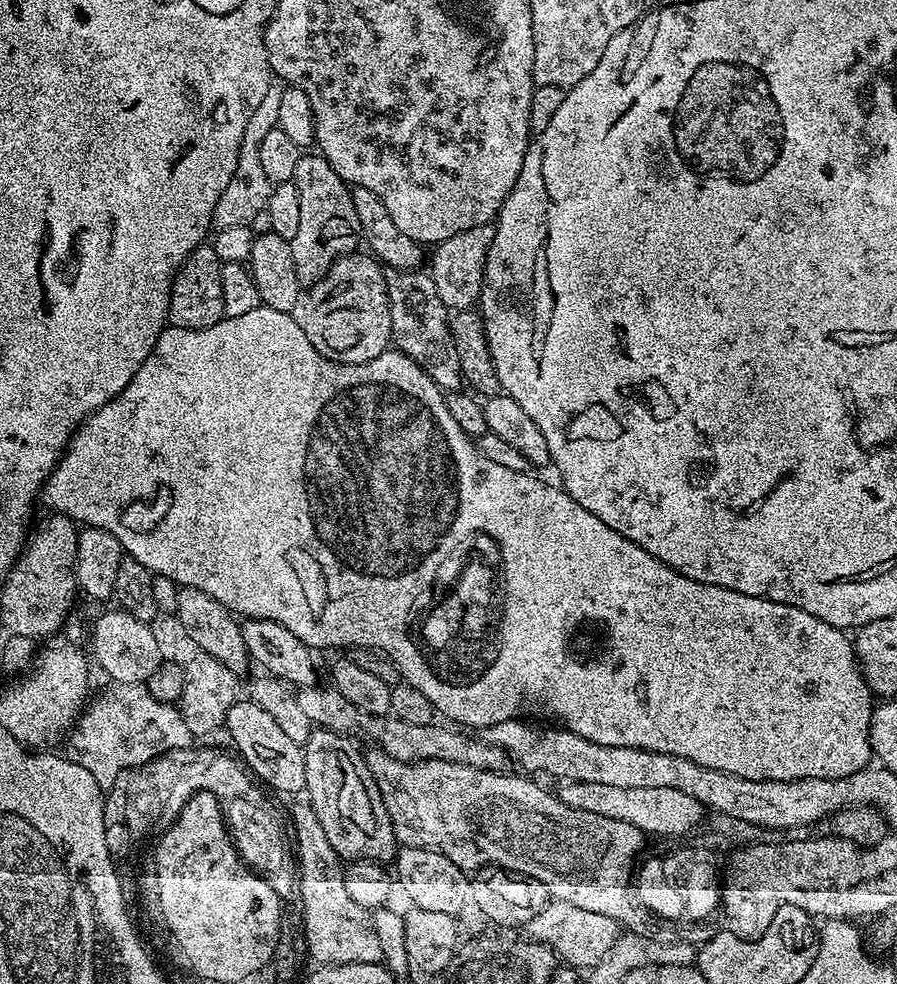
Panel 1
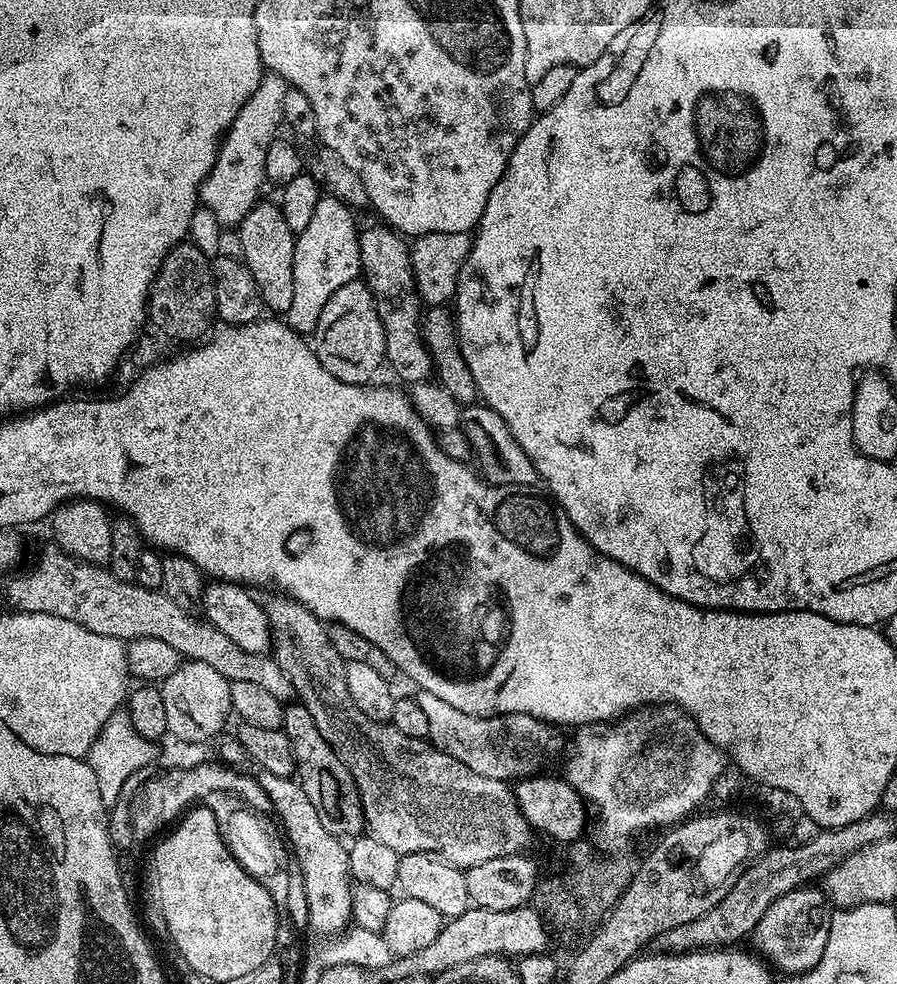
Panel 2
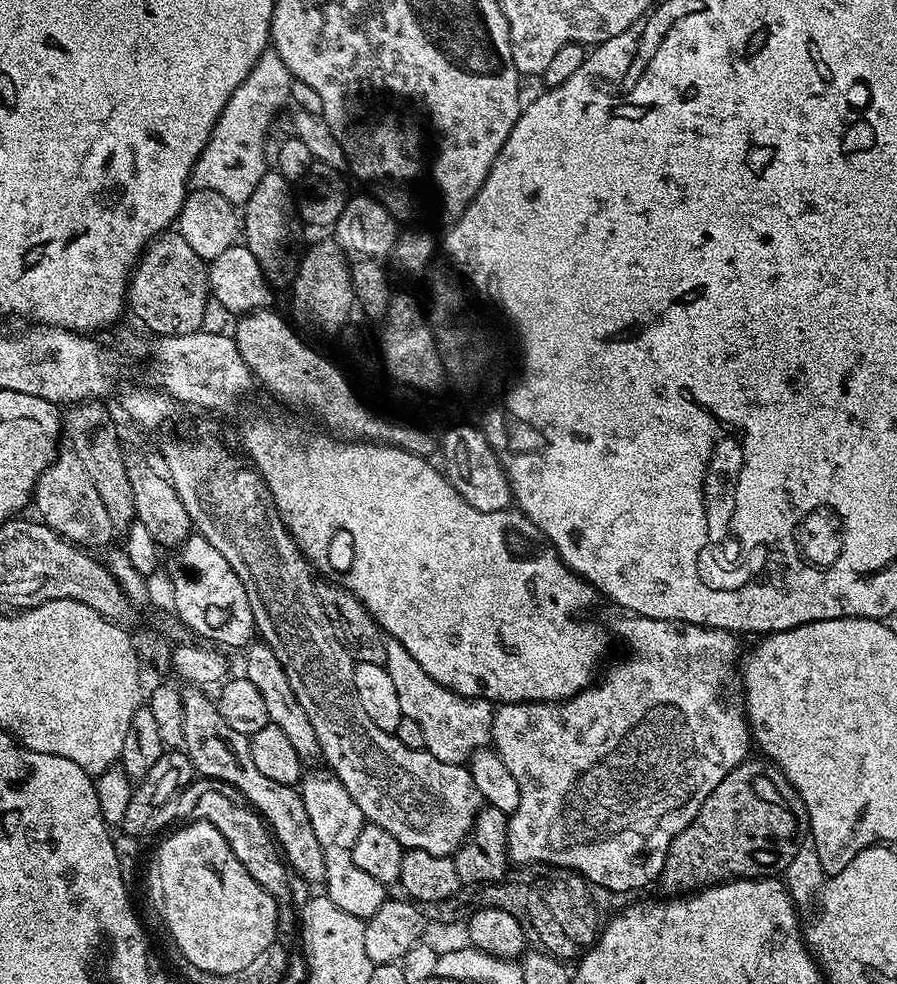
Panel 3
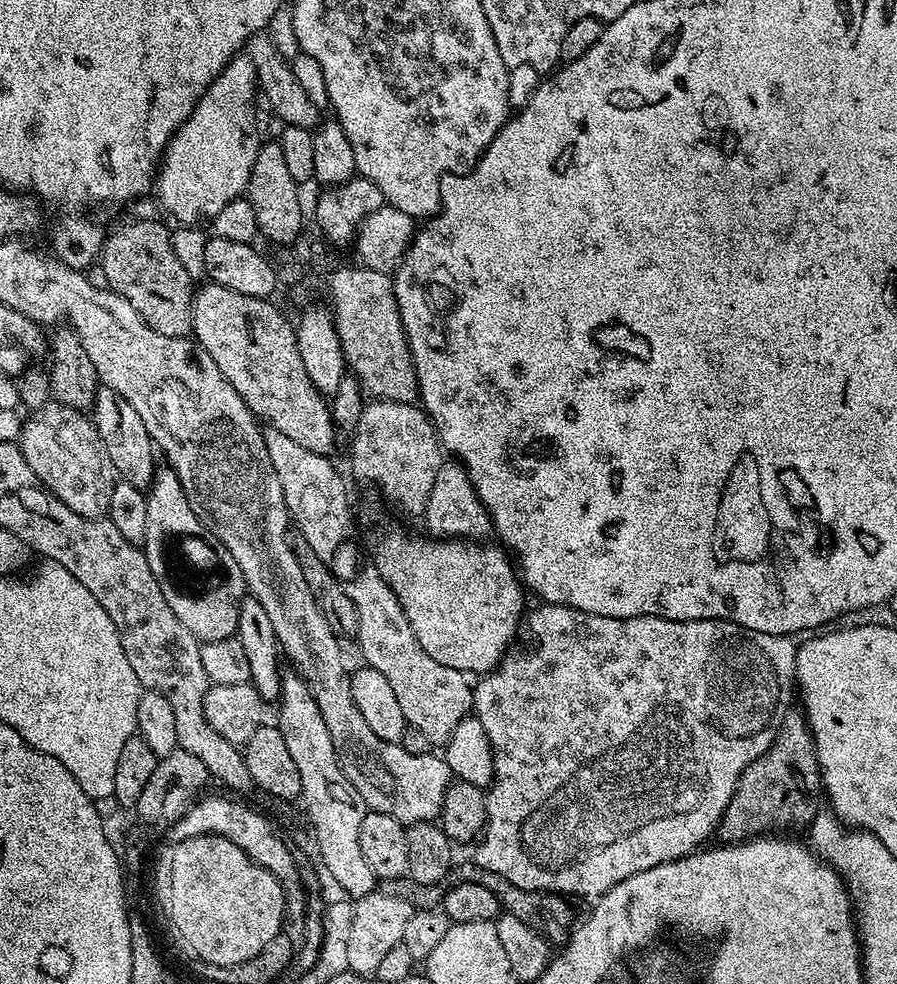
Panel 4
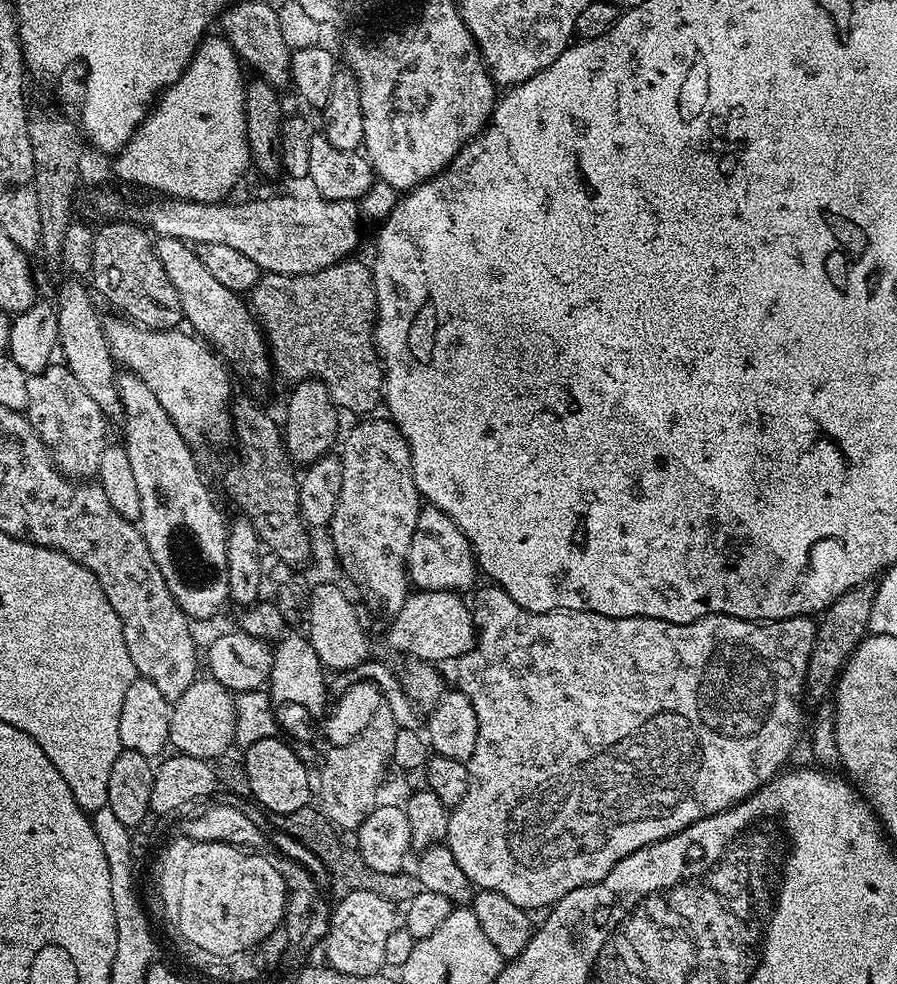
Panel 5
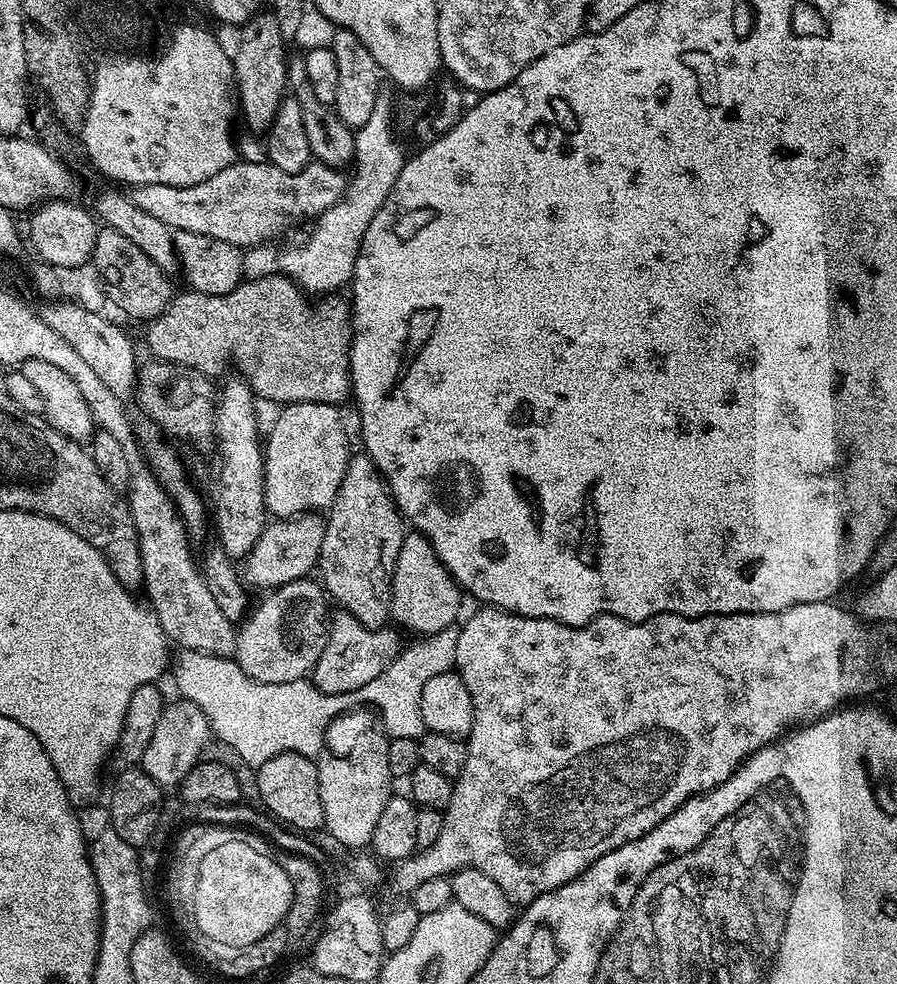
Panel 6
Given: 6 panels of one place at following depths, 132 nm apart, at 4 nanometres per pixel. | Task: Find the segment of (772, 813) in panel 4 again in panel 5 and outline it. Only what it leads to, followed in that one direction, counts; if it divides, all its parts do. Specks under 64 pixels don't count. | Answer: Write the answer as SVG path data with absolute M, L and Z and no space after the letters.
M873 581L854 586L846 590L830 607L825 608L816 625L814 646L810 650L810 662L804 675L804 692L806 700L812 706L819 706L829 699L833 693L840 671L848 664L852 651L858 647L861 640L869 633L871 606L874 605L876 584Z

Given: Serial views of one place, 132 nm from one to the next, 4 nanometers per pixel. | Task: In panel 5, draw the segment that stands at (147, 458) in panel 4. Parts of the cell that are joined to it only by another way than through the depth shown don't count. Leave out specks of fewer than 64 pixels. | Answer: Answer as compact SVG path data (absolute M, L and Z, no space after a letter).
M68 278L58 288L56 298L60 352L64 354L65 367L71 370L74 378L86 389L90 398L94 399L106 418L123 417L124 407L121 396L117 390L116 363L109 350L108 336L104 332L103 319L100 320L98 312L92 302L89 287L76 281L79 279Z

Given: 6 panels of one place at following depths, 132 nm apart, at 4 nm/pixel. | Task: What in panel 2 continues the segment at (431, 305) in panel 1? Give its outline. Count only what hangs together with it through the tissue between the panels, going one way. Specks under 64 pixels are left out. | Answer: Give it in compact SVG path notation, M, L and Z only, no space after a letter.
M375 222L360 232L360 271L362 279L372 292L378 318L384 331L384 359L408 386L429 379L433 375L432 355L420 333L422 301L412 269L410 244L395 228Z

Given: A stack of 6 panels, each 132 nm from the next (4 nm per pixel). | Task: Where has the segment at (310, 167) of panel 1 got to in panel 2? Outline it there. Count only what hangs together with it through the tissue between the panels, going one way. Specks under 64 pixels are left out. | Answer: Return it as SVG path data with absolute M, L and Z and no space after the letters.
M331 194L321 195L310 226L298 233L294 246L294 299L286 313L289 328L301 334L315 333L318 318L330 297L361 275L360 232L353 209Z

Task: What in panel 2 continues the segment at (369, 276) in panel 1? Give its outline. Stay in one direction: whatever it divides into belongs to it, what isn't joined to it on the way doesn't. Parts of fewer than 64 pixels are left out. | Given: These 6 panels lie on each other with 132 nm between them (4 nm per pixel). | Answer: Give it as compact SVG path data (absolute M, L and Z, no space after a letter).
M363 279L350 281L326 302L314 333L314 351L322 366L342 382L367 384L377 379L376 371L385 363L384 331L372 292Z

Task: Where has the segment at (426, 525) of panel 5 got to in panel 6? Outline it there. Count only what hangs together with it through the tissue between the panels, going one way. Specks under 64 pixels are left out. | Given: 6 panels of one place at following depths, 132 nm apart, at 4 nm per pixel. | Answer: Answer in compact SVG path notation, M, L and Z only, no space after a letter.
M409 531L402 542L392 576L391 619L397 620L395 623L405 633L416 632L412 634L420 638L433 636L438 630L453 627L461 619L460 596L460 585L446 570L431 542L421 532Z

